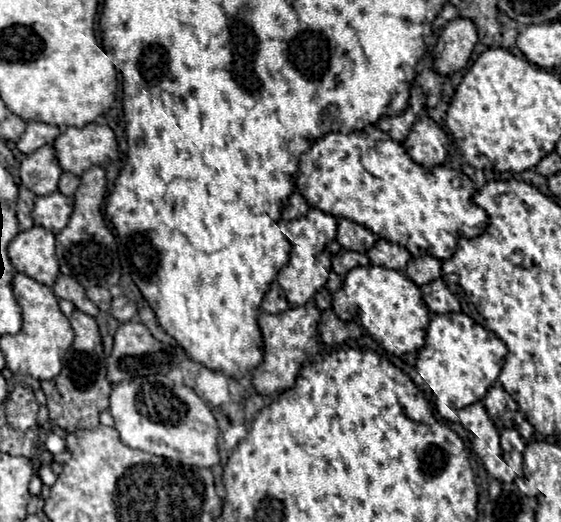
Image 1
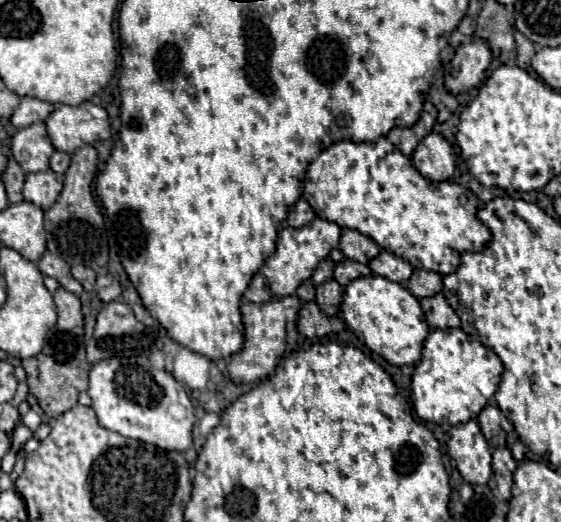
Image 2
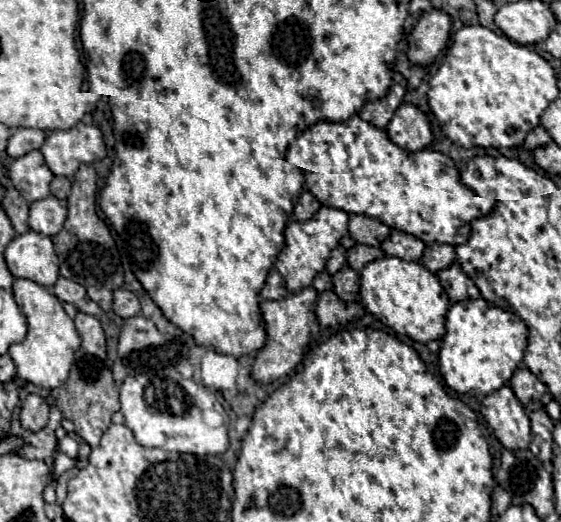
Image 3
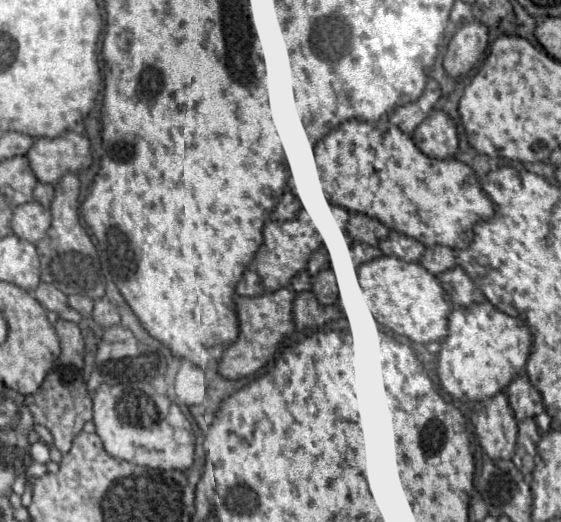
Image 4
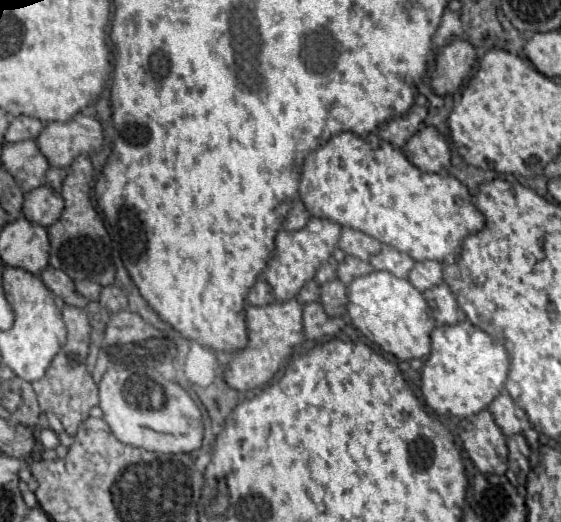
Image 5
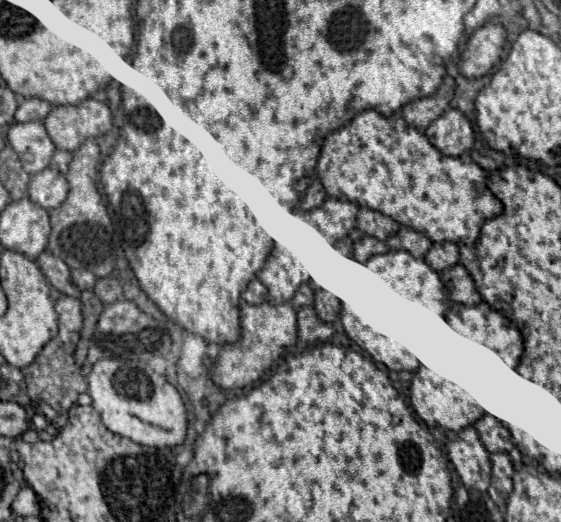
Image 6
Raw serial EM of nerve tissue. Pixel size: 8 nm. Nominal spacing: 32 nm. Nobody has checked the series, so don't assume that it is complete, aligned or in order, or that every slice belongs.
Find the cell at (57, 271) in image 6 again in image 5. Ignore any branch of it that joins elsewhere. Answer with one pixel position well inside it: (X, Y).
(62, 284)

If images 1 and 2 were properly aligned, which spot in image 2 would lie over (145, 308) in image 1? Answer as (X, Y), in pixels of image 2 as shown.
(129, 290)

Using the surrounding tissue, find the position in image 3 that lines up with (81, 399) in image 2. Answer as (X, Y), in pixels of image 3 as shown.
(115, 418)

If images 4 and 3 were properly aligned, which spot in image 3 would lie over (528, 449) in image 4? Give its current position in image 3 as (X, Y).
(544, 437)

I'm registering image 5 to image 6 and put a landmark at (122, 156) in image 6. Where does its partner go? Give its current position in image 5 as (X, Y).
(114, 170)

